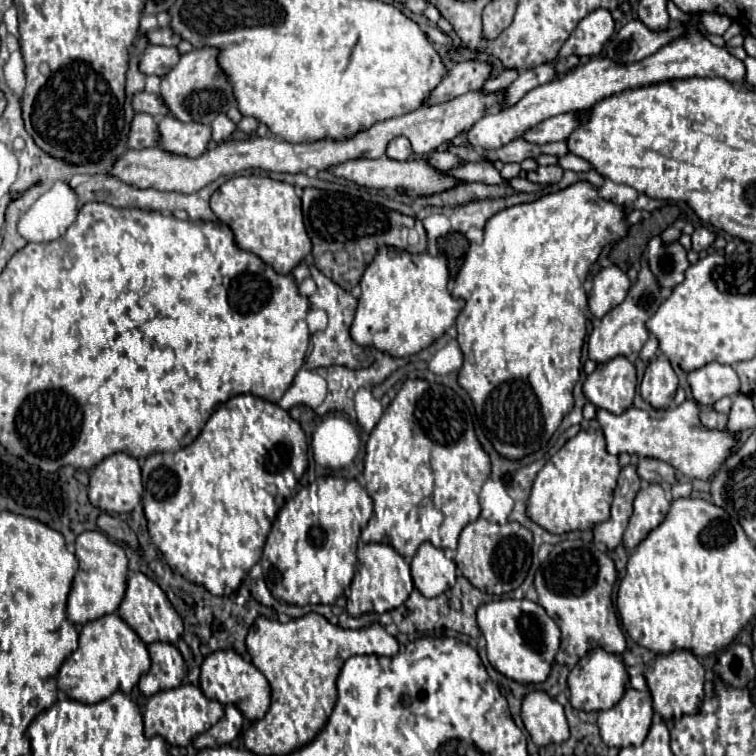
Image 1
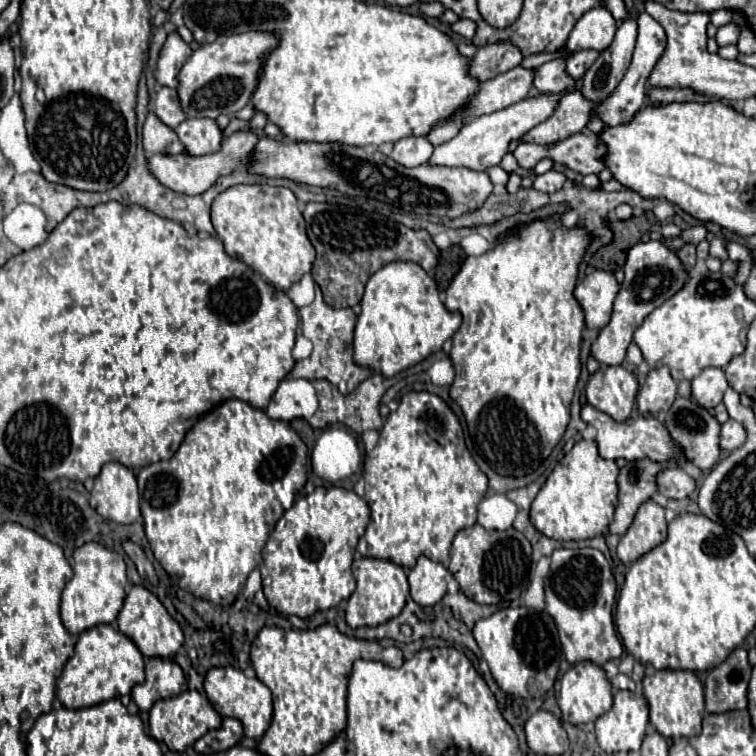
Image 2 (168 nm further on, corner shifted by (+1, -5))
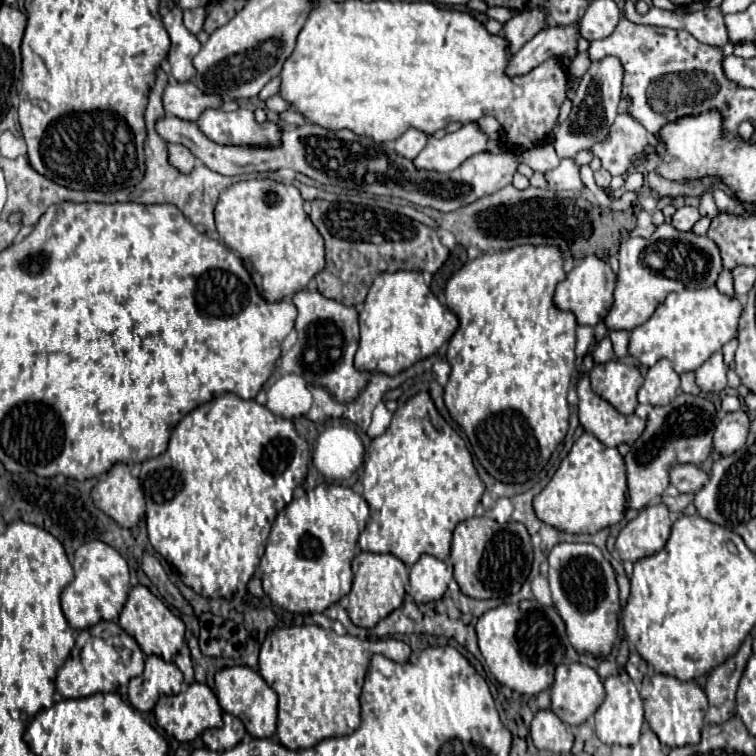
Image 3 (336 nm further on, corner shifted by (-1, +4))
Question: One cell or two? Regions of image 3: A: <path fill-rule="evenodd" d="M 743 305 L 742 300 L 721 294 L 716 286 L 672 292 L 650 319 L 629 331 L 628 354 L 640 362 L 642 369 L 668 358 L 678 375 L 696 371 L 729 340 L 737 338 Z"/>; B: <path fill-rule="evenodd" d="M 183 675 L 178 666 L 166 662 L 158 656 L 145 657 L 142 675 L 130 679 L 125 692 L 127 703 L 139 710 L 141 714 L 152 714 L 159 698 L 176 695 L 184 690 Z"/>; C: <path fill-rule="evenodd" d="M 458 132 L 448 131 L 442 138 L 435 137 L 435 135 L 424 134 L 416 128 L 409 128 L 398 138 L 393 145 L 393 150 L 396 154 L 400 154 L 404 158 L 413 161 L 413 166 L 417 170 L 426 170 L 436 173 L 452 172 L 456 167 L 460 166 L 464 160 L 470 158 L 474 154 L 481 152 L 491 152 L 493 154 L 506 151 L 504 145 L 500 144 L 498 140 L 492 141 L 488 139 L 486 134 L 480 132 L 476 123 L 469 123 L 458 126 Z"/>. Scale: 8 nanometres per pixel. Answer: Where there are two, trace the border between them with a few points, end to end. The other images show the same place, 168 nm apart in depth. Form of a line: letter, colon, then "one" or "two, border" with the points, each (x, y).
A: one
B: one
C: two, border (429, 135), (423, 147), (413, 158), (413, 161)

